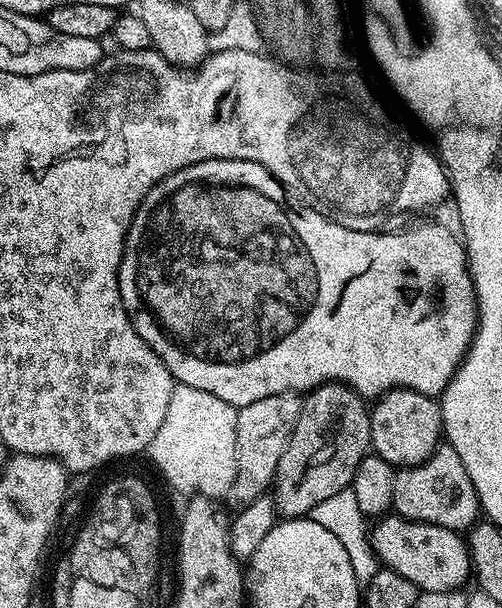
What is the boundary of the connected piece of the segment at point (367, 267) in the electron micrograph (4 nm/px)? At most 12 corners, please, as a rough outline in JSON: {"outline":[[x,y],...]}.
{"outline":[[207,159],[134,213],[118,289],[237,409],[436,397],[476,332],[440,223],[351,231]]}

